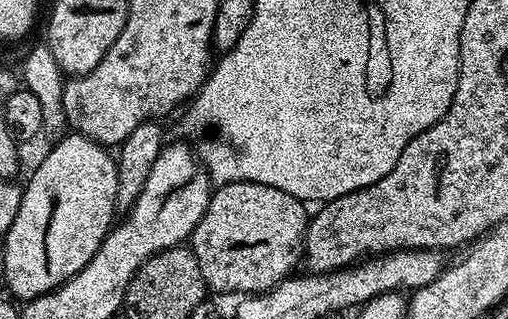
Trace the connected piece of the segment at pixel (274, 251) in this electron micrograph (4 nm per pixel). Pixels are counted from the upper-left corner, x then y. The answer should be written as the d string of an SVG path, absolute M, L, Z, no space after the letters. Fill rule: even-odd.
M224 183L216 186L212 190L209 205L205 209L201 221L197 221L197 229L189 240L190 249L201 265L201 273L203 274L203 280L207 282L208 292L258 293L260 291L268 291L271 287L276 287L278 283L288 278L294 272L291 270L297 265L300 266L303 258L303 238L307 236L307 224L309 222L309 211L306 211L303 207L306 207L304 200L293 197L289 193L281 193L281 189L273 189L269 185L261 185L260 183Z

